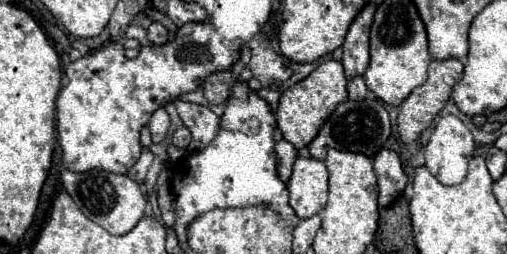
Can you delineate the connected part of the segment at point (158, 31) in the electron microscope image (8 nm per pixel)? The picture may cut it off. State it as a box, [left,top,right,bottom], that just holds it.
[147,22,168,45]

